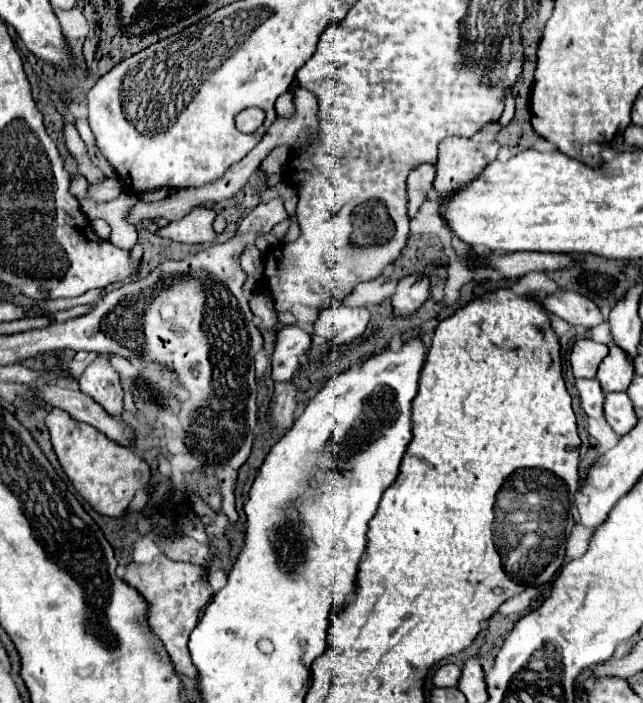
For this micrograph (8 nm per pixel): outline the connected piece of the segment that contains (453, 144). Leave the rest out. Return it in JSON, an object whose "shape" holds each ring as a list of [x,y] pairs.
{"shape":[[[445,137],[439,145],[437,159],[437,177],[435,189],[439,195],[439,203],[443,197],[471,181],[485,165],[489,165],[497,157],[499,143],[479,143],[471,137]]]}

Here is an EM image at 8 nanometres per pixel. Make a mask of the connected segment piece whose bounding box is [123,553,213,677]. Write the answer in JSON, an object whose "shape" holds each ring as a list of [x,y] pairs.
{"shape":[[[159,553],[153,561],[149,563],[129,563],[127,573],[123,577],[133,589],[141,593],[147,601],[147,621],[151,631],[161,639],[165,651],[169,653],[169,659],[179,675],[195,677],[197,671],[191,663],[189,649],[187,649],[187,639],[189,633],[195,629],[199,621],[201,609],[211,601],[213,589],[209,581],[203,577],[203,567],[193,565],[193,563],[181,563],[181,561],[171,561],[163,553]]]}

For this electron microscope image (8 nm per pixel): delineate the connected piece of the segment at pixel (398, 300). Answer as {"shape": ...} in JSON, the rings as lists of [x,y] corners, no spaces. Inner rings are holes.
{"shape":[[[417,275],[403,277],[397,283],[395,295],[391,299],[393,313],[397,317],[411,317],[423,305],[423,301],[427,297],[429,297],[429,281],[427,279],[421,279]]]}

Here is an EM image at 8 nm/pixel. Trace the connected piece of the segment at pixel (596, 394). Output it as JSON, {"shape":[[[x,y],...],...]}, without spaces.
{"shape":[[[577,379],[575,381],[575,387],[579,389],[579,397],[581,397],[581,407],[583,411],[587,413],[587,417],[593,417],[593,419],[601,419],[603,417],[603,401],[605,401],[605,395],[599,387],[599,381],[597,379]]]}

